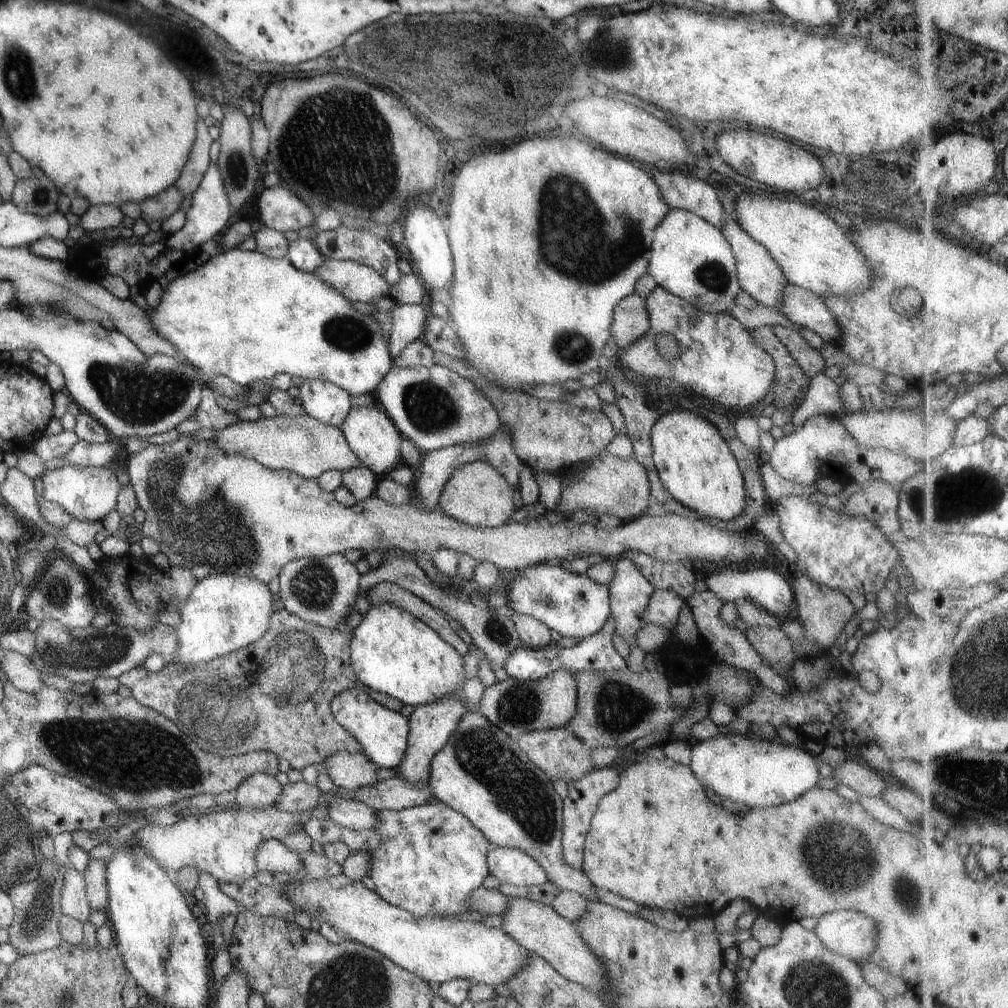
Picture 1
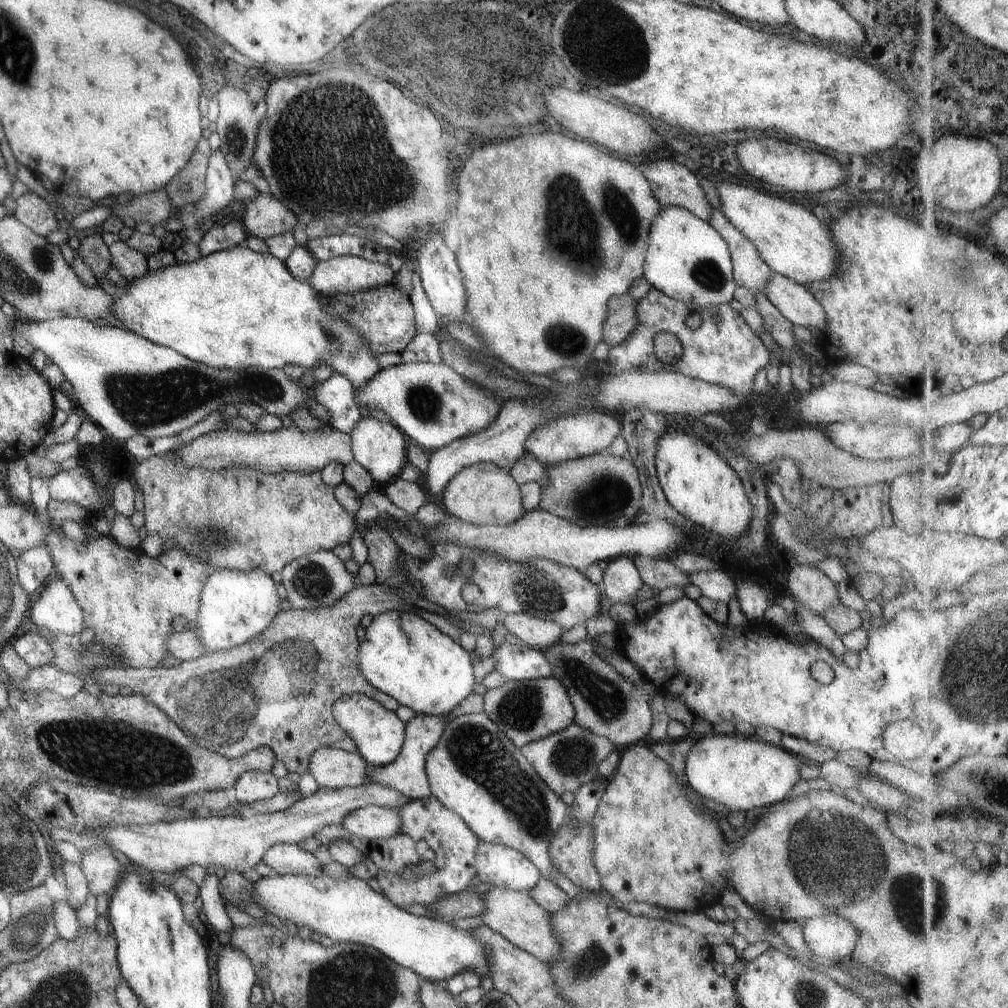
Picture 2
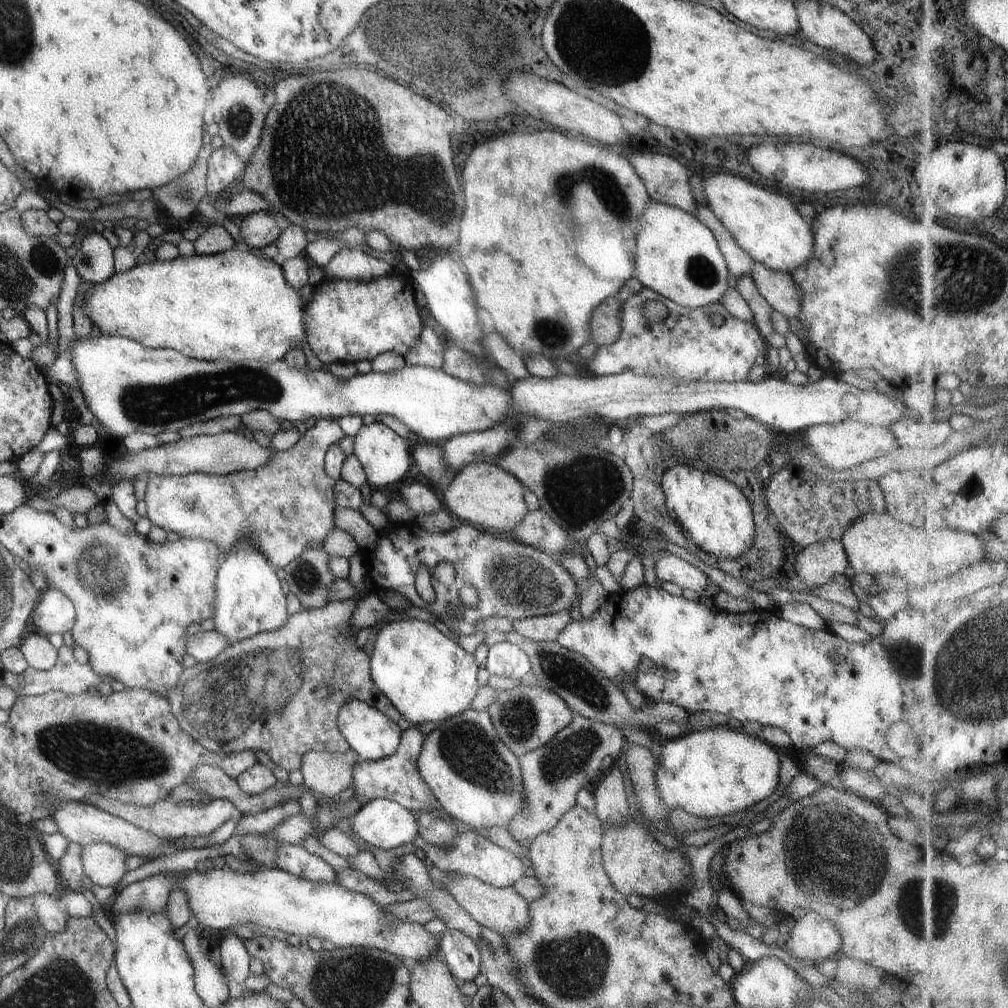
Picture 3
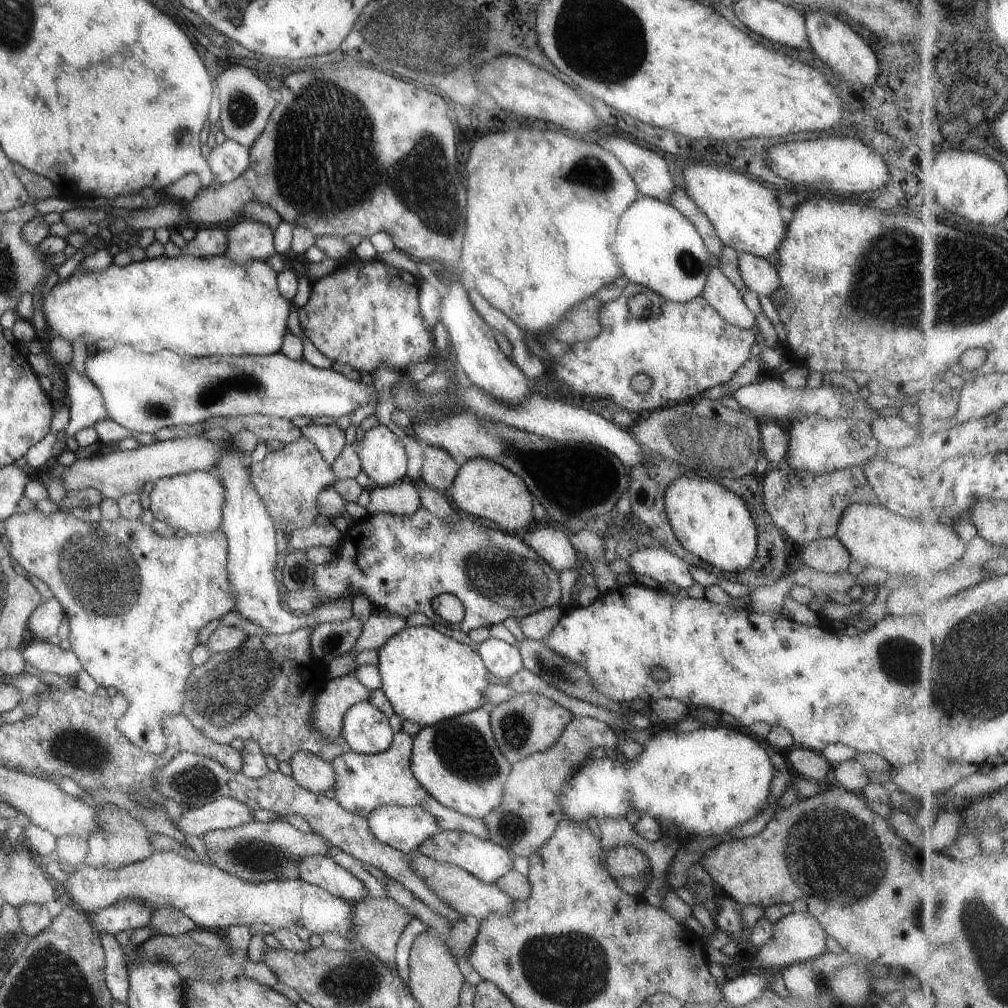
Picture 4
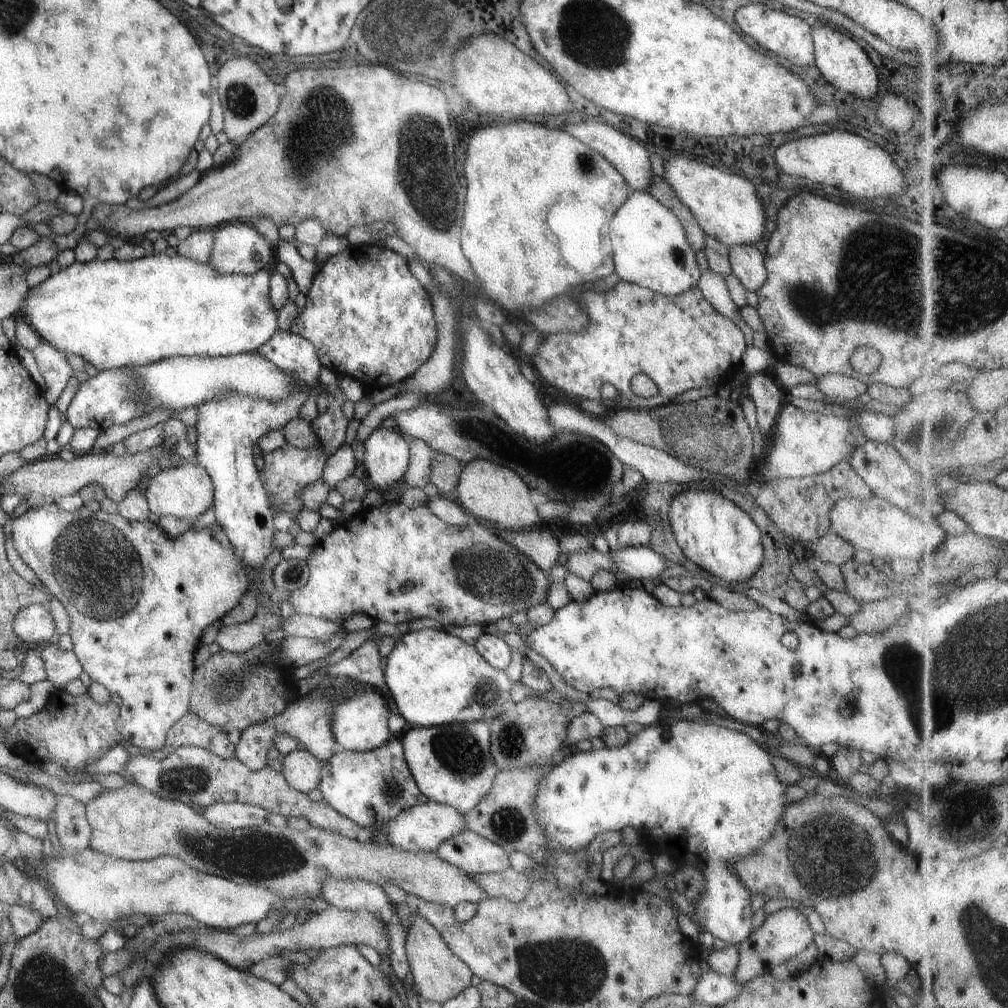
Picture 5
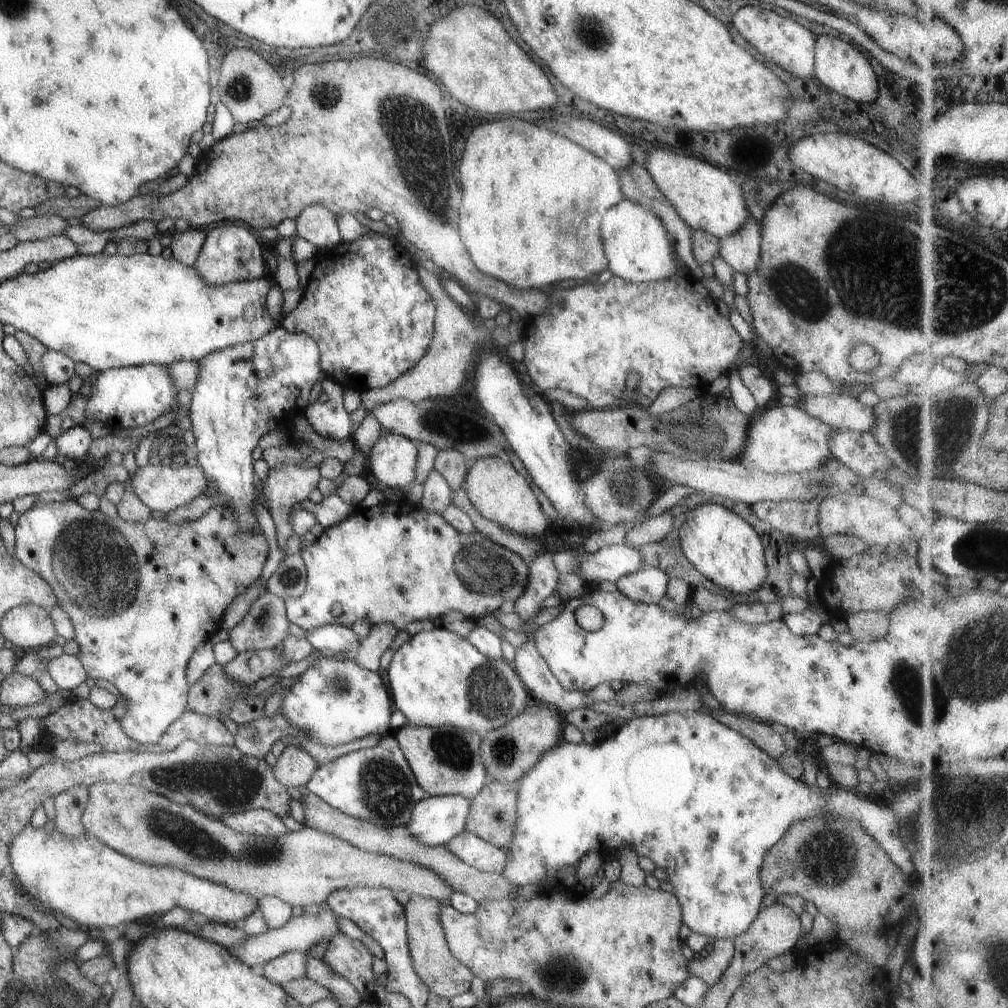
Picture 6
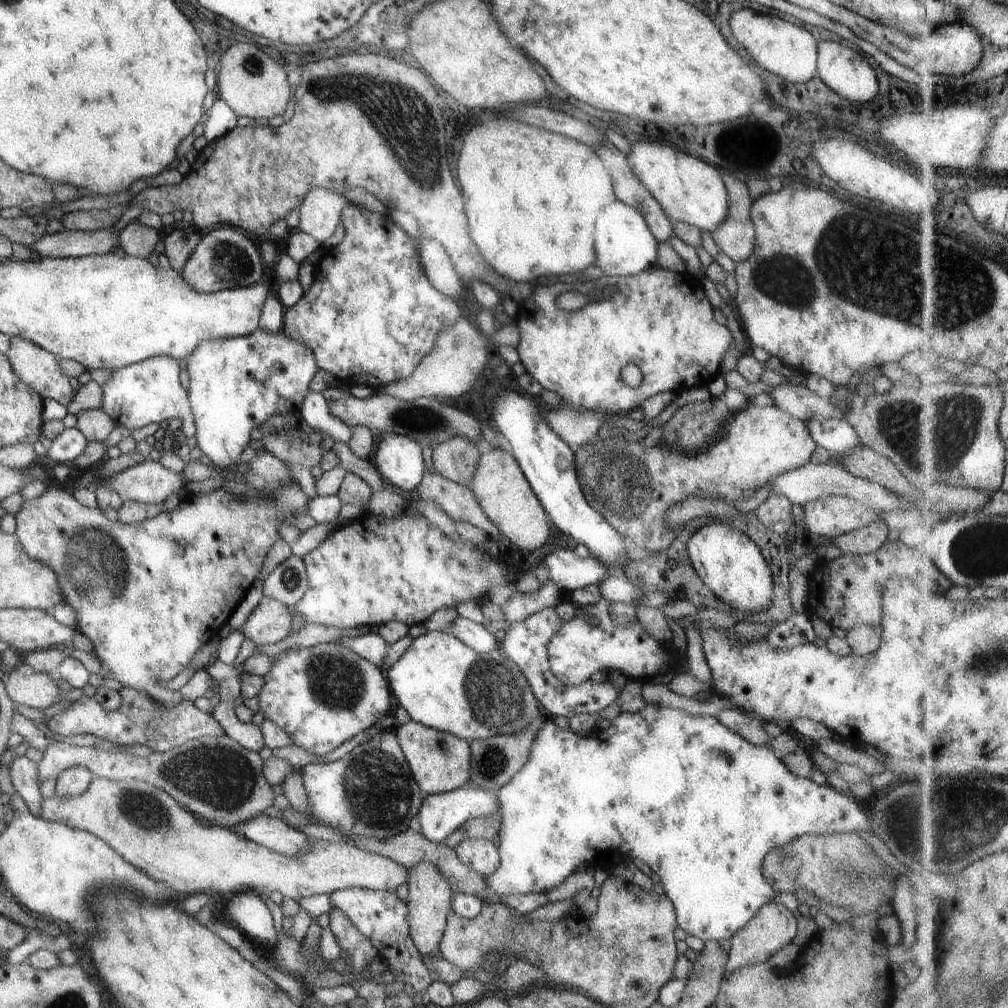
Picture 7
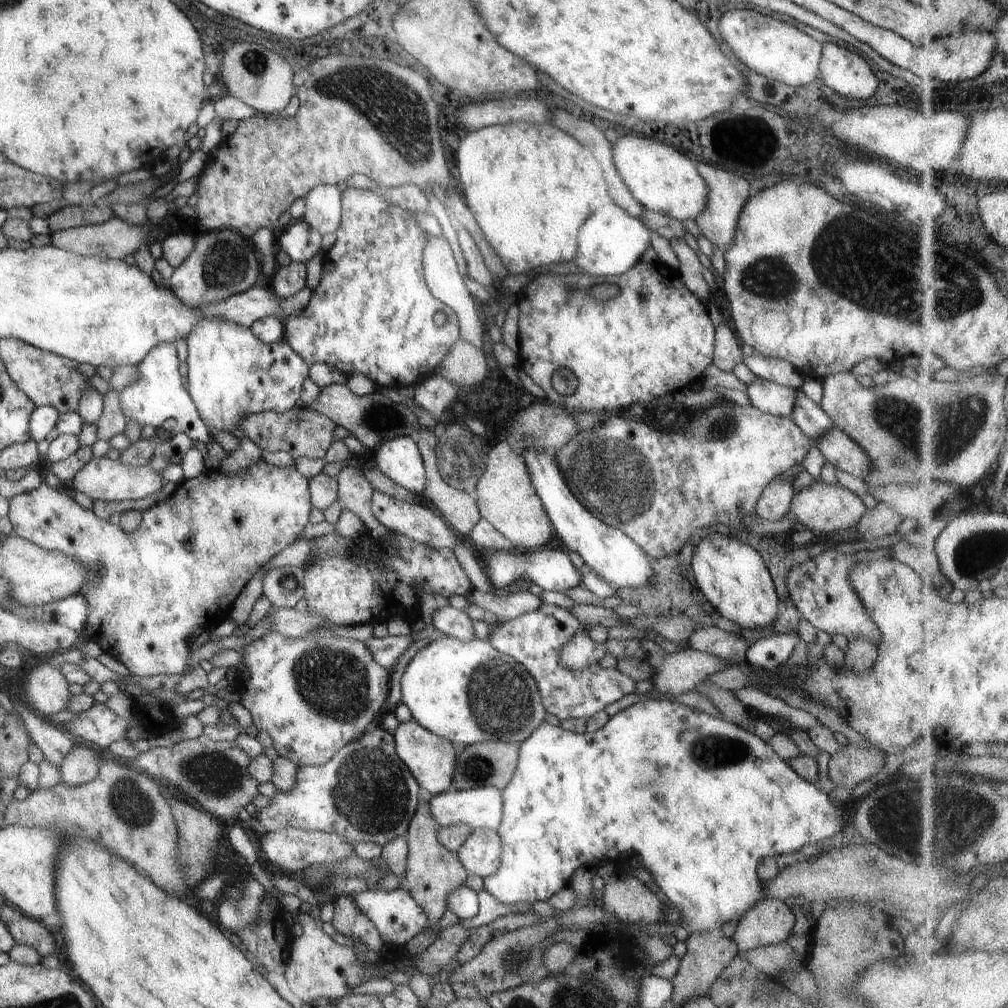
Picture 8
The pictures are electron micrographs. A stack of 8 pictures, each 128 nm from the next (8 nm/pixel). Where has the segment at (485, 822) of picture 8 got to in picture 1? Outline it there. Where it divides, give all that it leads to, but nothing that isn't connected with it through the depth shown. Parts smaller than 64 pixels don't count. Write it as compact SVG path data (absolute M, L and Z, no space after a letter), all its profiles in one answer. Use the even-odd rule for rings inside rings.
M333 796L333 802L327 804L326 811L331 822L351 830L374 830L377 822L375 809L359 800L345 800L341 796Z

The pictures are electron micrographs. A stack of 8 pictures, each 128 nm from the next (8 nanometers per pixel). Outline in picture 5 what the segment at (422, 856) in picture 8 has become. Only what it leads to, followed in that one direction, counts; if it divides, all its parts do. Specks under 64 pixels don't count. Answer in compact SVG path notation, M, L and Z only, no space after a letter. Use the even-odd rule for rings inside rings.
M407 914L409 925L404 938L404 949L413 978L413 988L423 1001L439 1002L439 1004L457 996L469 985L472 972L469 967L457 958L443 942L439 932L421 916Z

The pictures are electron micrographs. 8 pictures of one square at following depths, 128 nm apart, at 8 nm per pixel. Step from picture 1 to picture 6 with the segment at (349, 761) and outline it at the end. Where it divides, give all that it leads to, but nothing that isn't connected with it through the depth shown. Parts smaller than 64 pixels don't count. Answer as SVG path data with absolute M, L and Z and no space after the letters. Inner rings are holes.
M287 744L272 766L272 775L281 786L295 788L304 786L315 768L317 764L307 752Z

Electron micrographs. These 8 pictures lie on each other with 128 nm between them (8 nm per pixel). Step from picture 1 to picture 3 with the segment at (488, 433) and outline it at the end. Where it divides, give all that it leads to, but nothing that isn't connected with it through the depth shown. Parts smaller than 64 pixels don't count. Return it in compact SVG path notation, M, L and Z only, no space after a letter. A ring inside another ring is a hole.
M100 334L97 338L79 338L69 346L75 378L89 412L103 424L110 437L123 439L131 432L155 436L175 432L180 428L218 416L243 416L251 410L264 410L278 421L303 422L307 418L338 419L347 415L391 415L417 434L423 442L442 444L450 436L482 431L501 420L511 420L511 396L507 389L493 384L476 385L447 376L441 367L407 366L390 372L356 373L345 380L335 378L331 372L307 366L295 368L283 359L270 363L255 360L229 362L227 360L198 360L183 357L180 352L165 348L145 348L138 342L122 336Z

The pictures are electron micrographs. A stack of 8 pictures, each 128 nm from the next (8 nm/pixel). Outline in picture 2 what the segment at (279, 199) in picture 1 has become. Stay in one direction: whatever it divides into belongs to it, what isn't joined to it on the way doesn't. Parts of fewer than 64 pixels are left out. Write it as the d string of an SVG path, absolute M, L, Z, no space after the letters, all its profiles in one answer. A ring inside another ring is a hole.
M257 193L257 196L245 204L242 220L247 235L265 240L282 232L289 232L297 226L297 218L283 202L270 194Z

